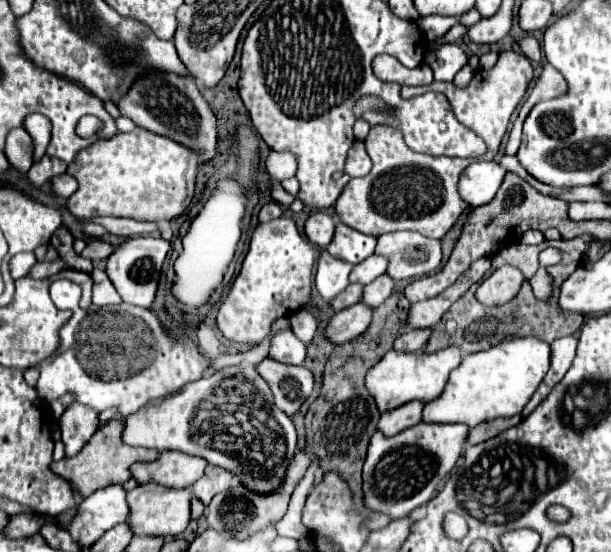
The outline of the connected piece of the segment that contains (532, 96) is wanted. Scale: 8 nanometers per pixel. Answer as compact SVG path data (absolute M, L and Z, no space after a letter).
M545 65L543 71L541 71L541 75L539 75L539 79L535 81L535 85L533 85L533 89L531 89L527 101L523 103L523 107L521 107L521 111L519 111L519 117L517 117L517 121L515 121L515 125L513 125L513 129L511 129L509 139L521 139L523 121L525 121L525 117L529 115L529 111L533 109L533 105L537 105L537 103L543 101L543 99L557 97L557 95L561 95L561 93L565 93L565 91L567 91L567 83L565 83L565 79L559 75L559 71L553 69L551 65Z

